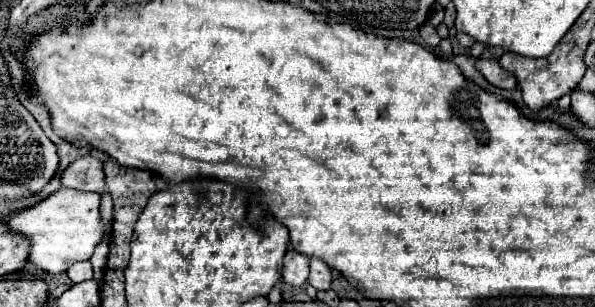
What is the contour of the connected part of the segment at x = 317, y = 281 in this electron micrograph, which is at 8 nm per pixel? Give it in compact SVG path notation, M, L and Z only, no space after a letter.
M317 258L311 260L309 284L315 290L329 290L329 286L331 286L331 270L329 270L329 266L325 266L325 262L321 262Z

